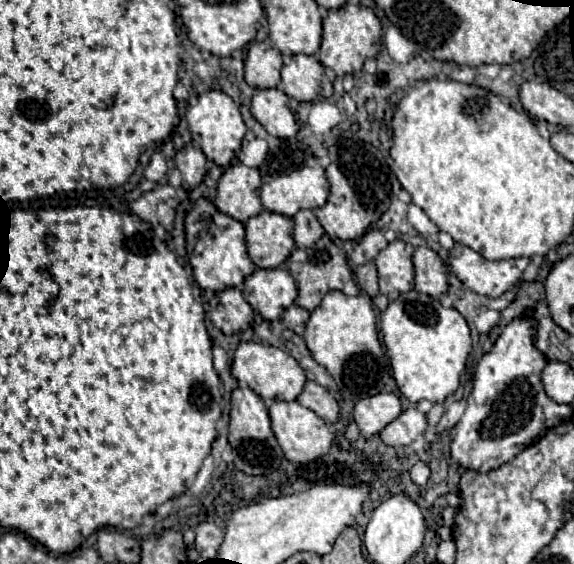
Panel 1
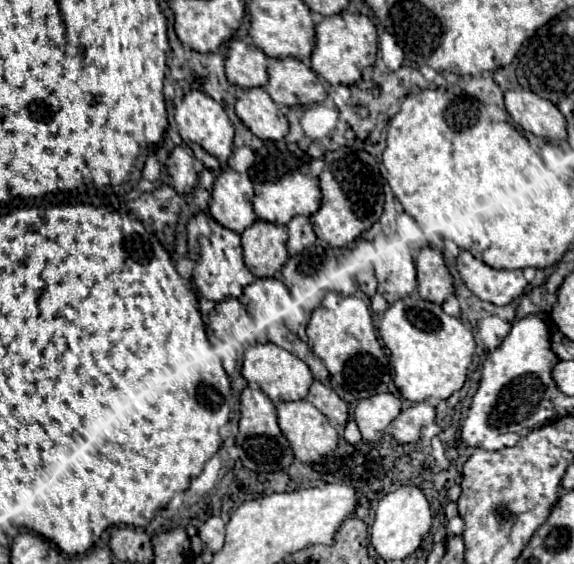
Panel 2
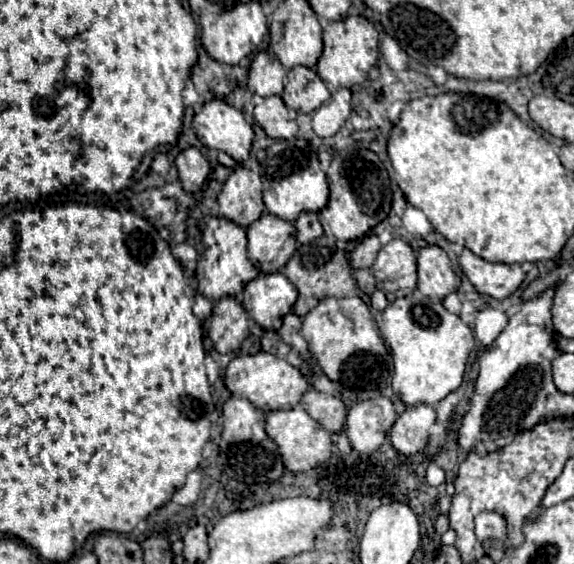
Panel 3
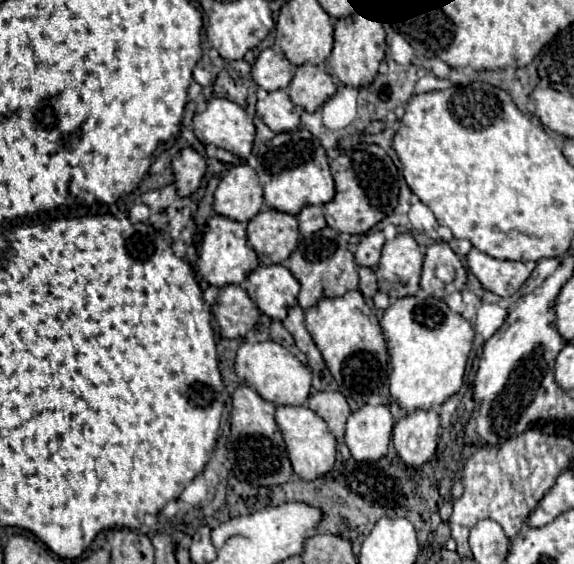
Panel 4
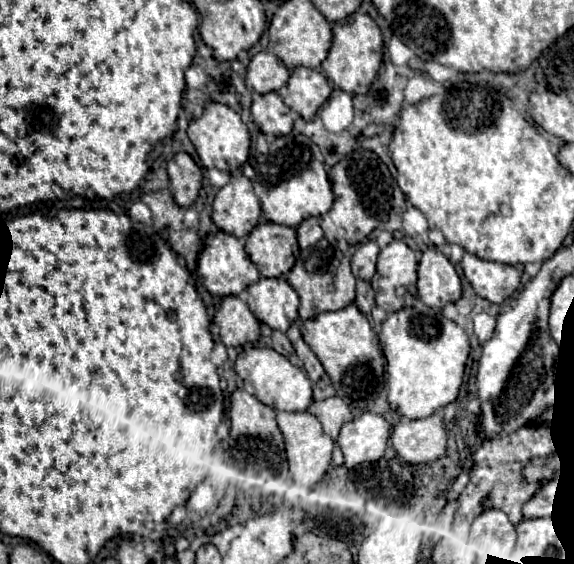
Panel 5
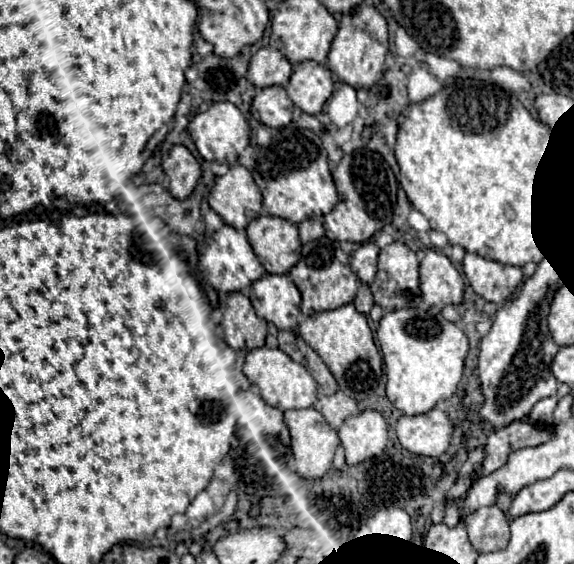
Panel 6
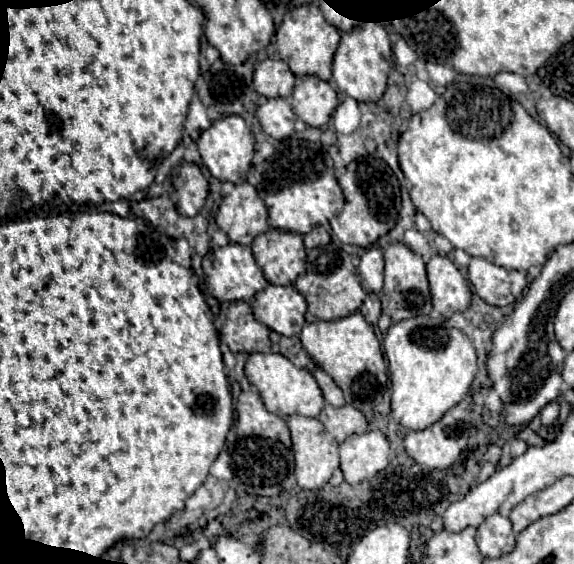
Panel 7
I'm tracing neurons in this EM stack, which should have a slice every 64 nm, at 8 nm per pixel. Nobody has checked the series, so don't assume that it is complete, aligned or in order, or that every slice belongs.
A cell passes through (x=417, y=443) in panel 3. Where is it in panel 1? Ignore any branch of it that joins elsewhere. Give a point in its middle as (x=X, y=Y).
(x=411, y=423)

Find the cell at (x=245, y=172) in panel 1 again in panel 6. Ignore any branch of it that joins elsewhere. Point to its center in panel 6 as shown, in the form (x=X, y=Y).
(x=236, y=199)

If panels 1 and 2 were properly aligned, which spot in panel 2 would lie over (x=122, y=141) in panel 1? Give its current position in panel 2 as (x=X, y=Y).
(x=118, y=139)

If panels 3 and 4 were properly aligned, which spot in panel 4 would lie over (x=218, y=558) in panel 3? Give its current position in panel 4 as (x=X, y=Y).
(x=225, y=557)

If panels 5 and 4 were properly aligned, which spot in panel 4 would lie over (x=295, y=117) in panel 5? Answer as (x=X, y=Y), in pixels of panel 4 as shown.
(x=301, y=114)

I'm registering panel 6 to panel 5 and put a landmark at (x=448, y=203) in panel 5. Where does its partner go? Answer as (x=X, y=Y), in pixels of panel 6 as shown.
(x=451, y=202)

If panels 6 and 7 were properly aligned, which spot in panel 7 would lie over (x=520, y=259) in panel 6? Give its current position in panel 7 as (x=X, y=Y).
(x=523, y=262)

